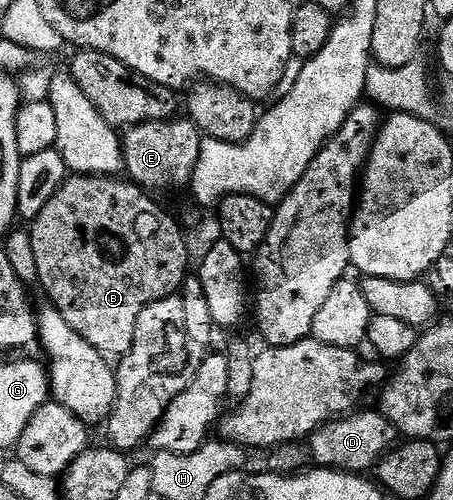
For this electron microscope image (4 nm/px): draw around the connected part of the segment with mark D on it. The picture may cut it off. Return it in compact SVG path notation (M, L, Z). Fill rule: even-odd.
M357 408L344 416L330 418L309 435L309 456L318 467L364 475L372 471L394 445L395 431L387 416L377 408L361 409Z

